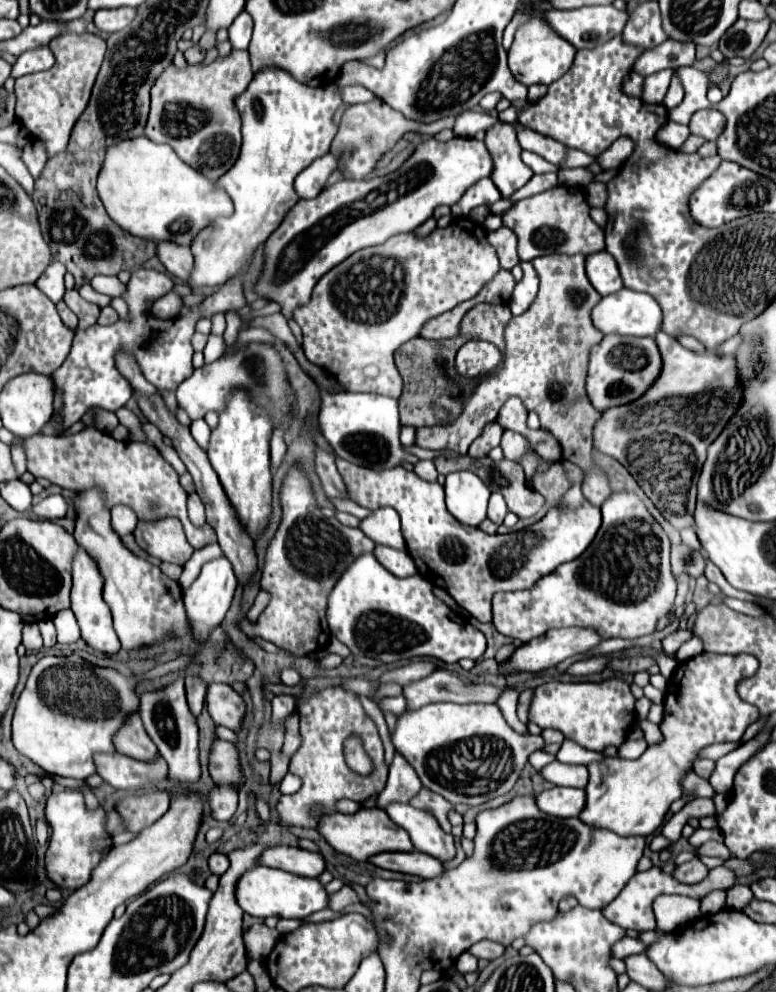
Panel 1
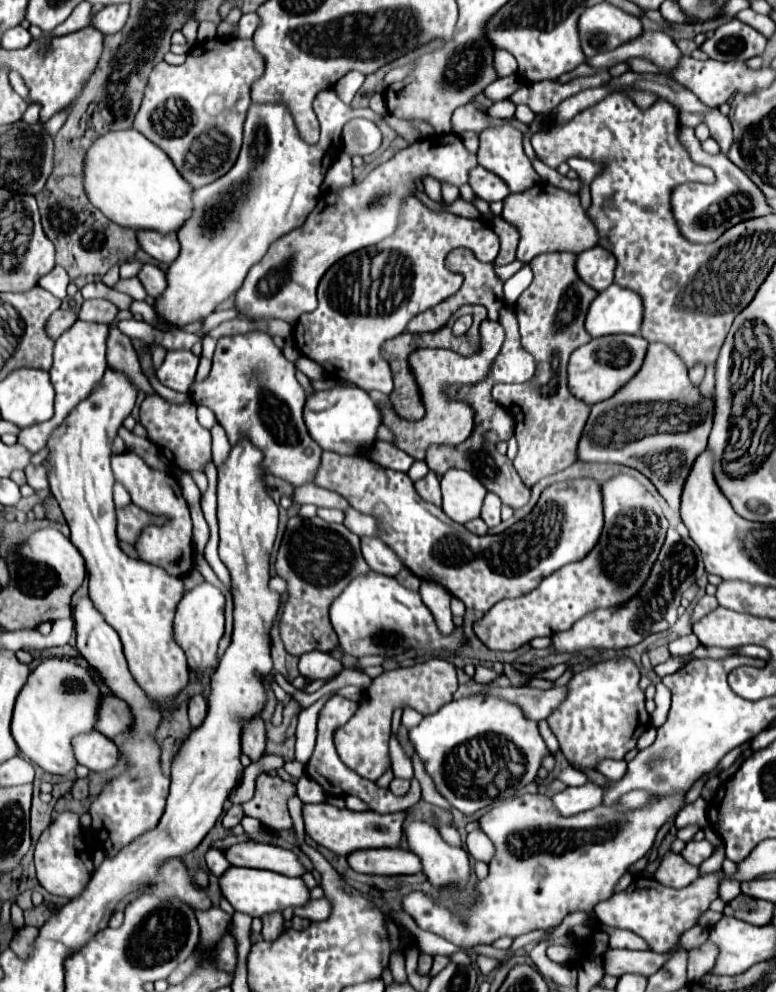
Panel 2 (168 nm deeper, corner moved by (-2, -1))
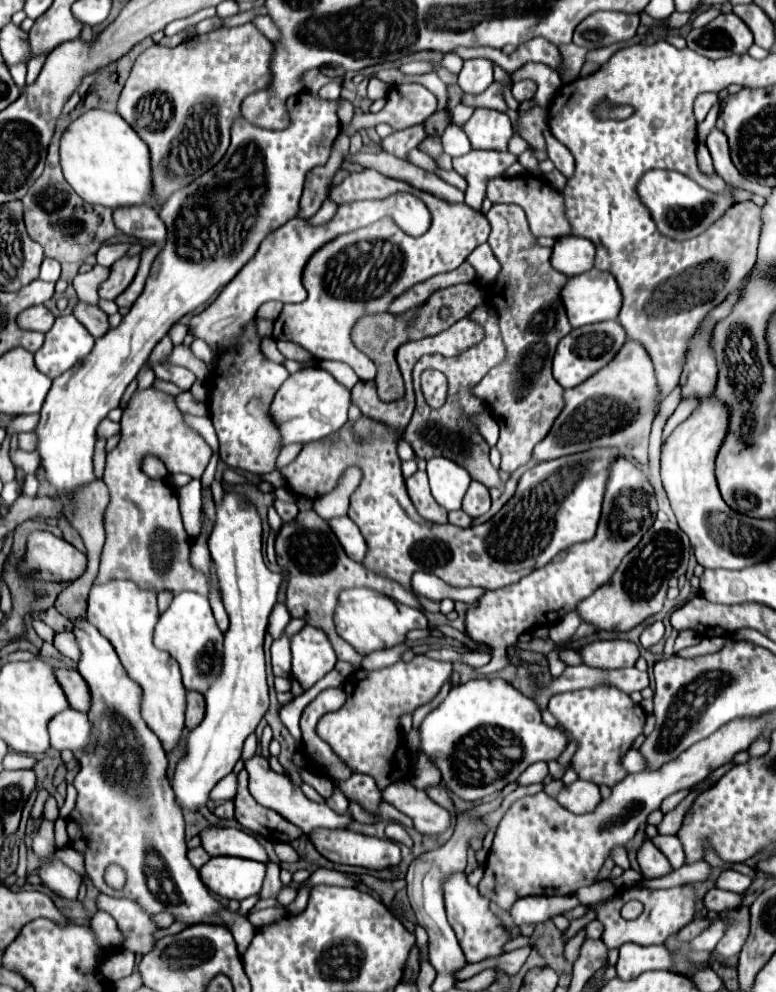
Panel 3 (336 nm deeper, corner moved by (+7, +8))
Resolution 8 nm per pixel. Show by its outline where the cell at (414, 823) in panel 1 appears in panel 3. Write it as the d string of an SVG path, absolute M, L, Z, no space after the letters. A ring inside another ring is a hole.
M464 873L452 875L446 885L446 913L448 913L448 923L454 929L460 947L464 951L464 957L468 963L478 963L488 957L498 957L504 953L504 945L512 939L510 931L502 925L502 921L490 911L490 901L480 895L480 891L472 885L468 885Z

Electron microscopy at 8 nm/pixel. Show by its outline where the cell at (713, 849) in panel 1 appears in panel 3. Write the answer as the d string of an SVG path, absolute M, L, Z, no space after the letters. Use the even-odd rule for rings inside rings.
M656 835L652 837L652 843L664 853L664 857L670 861L672 869L680 869L684 865L684 851L674 835Z

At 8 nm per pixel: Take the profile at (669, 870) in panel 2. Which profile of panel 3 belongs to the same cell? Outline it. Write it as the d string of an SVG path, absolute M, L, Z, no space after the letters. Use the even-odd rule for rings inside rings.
M646 839L642 843L642 847L638 849L638 865L642 869L644 879L654 879L654 877L662 877L668 875L672 871L668 859L652 845L650 839Z

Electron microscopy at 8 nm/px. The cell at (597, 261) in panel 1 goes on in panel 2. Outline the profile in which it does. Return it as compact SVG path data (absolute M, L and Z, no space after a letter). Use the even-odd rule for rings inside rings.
M595 246L591 250L585 250L577 256L577 274L585 284L589 284L593 290L605 290L613 284L615 276L615 258L609 250Z

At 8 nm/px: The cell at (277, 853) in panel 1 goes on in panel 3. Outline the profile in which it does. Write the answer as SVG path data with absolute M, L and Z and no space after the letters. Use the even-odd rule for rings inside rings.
M206 827L204 831L200 831L200 841L208 855L232 855L268 863L268 855L260 841L250 833L244 833L242 829Z

